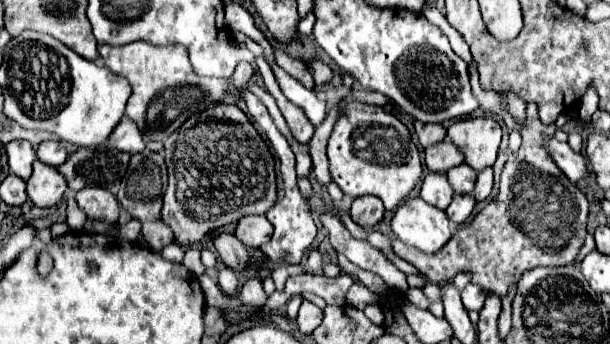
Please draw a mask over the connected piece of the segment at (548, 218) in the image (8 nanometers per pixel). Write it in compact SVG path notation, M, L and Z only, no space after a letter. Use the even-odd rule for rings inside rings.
M475 63L469 67L469 73L473 95L477 95L481 111L503 119L505 125L511 125L511 129L519 131L523 135L523 147L519 149L517 159L505 165L497 199L481 209L467 227L459 227L451 241L441 247L441 251L427 255L401 243L397 237L391 237L389 241L393 253L425 273L431 283L451 279L461 271L471 271L475 285L481 285L485 291L497 291L501 297L505 297L509 285L515 283L521 273L541 265L549 267L573 263L587 235L589 201L585 193L575 187L561 173L561 169L557 169L549 153L545 153L543 143L555 135L557 127L553 123L543 125L539 121L537 105L527 105L525 129L521 129L521 125L517 125L517 121L505 113L505 105L501 105L499 93L481 89Z

